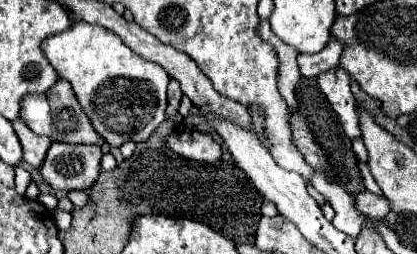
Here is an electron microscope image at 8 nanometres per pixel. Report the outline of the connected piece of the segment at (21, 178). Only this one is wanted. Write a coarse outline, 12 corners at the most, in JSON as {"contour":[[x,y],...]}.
{"contour":[[16,166],[16,192],[24,196],[30,174]]}

